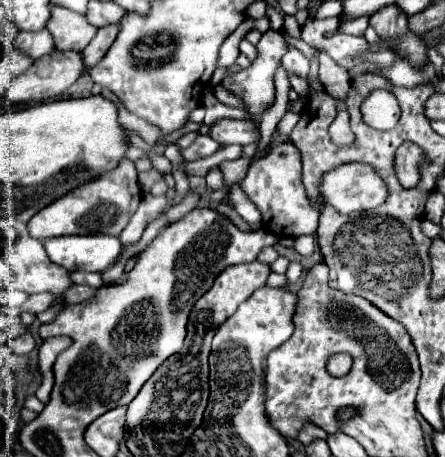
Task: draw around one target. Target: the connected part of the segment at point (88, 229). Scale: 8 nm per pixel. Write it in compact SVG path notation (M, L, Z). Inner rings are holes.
M124 160L116 170L104 174L96 182L80 186L68 192L64 198L58 198L56 202L40 210L40 214L36 214L28 222L28 230L32 238L38 238L38 240L64 236L64 234L96 234L96 232L118 236L124 230L124 226L130 222L132 214L136 212L140 198L142 198L142 192L140 192L134 162Z

